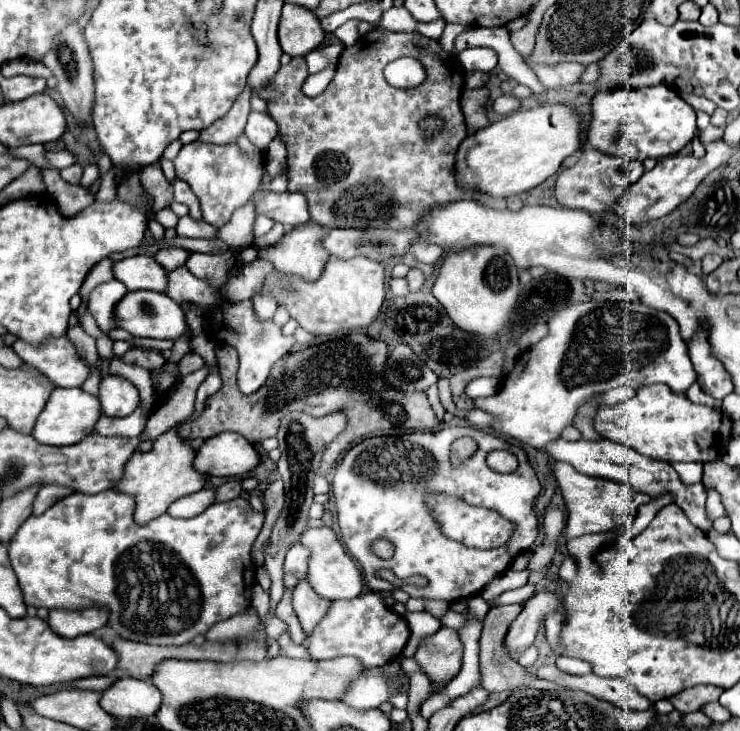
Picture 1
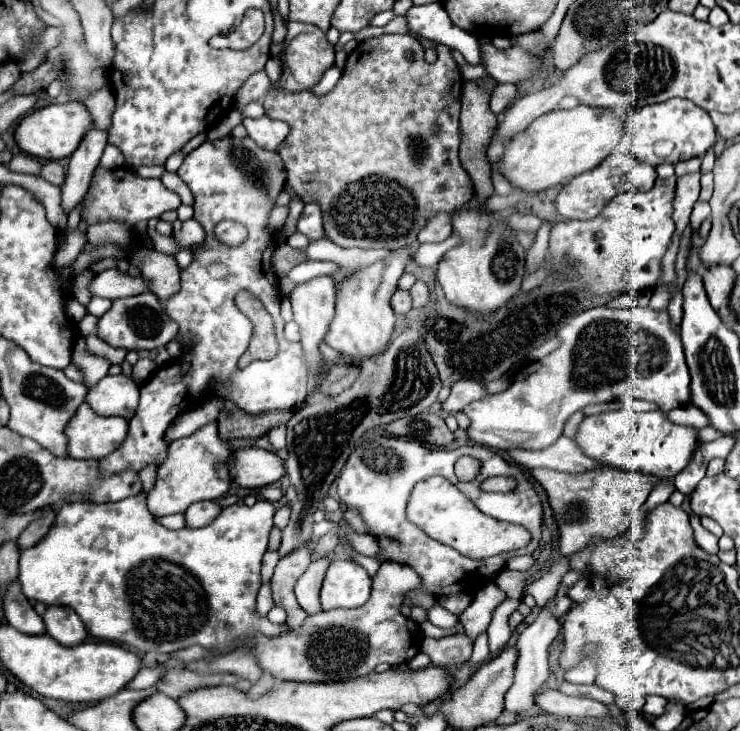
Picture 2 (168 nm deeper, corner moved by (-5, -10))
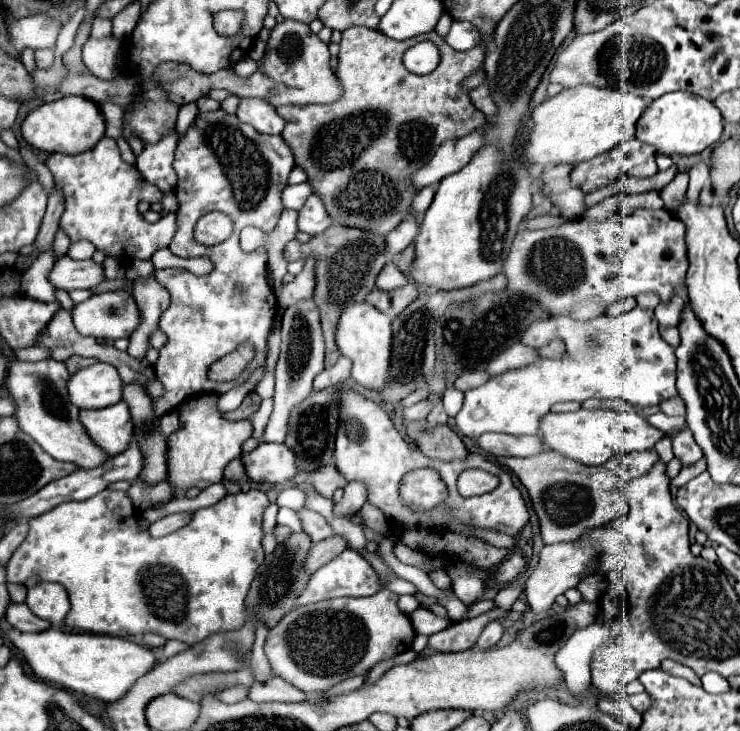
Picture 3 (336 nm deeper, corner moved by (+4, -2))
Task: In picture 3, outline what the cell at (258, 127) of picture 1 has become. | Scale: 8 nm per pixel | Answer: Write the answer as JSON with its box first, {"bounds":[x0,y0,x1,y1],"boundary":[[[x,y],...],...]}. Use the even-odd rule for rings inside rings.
{"bounds":[237,98,283,134],"boundary":[[[241,98],[237,108],[237,118],[241,122],[251,124],[261,134],[283,132],[283,118],[277,114],[275,106],[271,106],[263,98]]]}

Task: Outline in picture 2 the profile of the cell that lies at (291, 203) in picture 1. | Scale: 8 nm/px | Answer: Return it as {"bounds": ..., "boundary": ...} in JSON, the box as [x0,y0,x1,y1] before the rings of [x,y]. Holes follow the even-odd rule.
{"bounds":[296,204,324,240],"boundary":[[[306,204],[304,206],[302,216],[300,216],[296,228],[304,236],[308,236],[310,240],[320,240],[324,236],[324,232],[322,232],[322,216],[320,216],[318,204]]]}

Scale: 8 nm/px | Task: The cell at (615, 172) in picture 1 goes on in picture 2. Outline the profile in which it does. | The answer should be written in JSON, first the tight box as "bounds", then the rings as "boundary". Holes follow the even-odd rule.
{"bounds":[556,154,656,220],"boundary":[[[610,154],[606,160],[602,160],[596,168],[578,174],[576,178],[566,184],[558,196],[556,196],[556,210],[566,220],[590,220],[600,214],[600,210],[606,206],[608,200],[612,200],[620,190],[618,186],[624,186],[624,192],[638,192],[638,190],[650,190],[656,180],[656,170],[648,164],[642,164],[634,160],[632,156],[624,154]]]}

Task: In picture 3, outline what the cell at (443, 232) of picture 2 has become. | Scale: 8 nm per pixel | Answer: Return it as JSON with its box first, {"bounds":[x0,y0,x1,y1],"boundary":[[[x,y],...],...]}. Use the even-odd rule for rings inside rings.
{"bounds":[413,186,437,214],"boundary":[[[429,186],[429,188],[423,188],[421,192],[415,194],[415,198],[413,198],[413,208],[415,208],[417,214],[423,214],[423,212],[429,208],[429,204],[431,204],[431,200],[433,200],[433,196],[435,196],[435,190],[437,190],[437,186]]]}

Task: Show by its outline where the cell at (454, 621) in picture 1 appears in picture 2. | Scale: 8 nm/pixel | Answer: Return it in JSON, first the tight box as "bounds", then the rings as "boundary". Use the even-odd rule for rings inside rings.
{"bounds":[428,606,458,630],"boundary":[[[442,606],[432,608],[432,610],[428,612],[428,620],[430,620],[432,624],[436,624],[436,626],[444,628],[444,630],[452,630],[452,628],[456,628],[456,626],[458,626],[458,616],[454,616],[454,614],[446,612]]]}

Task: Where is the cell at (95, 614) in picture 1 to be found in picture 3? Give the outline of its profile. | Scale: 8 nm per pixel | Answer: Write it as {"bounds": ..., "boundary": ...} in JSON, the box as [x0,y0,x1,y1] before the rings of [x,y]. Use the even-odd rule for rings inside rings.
{"bounds":[25,582,69,626],"boundary":[[[37,582],[33,588],[27,588],[25,604],[39,618],[51,620],[53,626],[63,626],[63,620],[69,612],[67,592],[55,582]]]}

